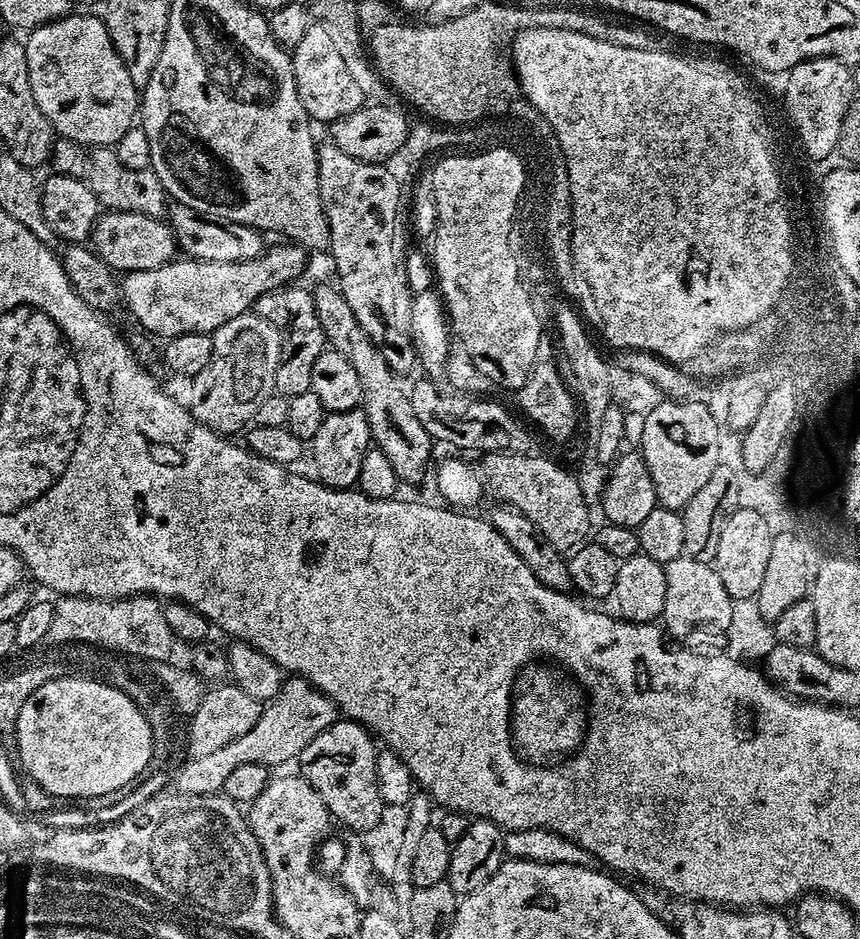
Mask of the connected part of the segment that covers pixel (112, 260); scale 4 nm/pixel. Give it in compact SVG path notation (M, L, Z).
M111 211L101 215L95 229L95 249L100 257L113 271L122 274L145 272L151 268L162 268L177 259L176 243L178 237L163 219L147 216L141 212Z

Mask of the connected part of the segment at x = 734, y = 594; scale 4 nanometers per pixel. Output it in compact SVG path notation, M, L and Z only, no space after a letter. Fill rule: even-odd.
M742 509L725 521L714 548L714 551L716 550L714 567L733 601L748 599L751 601L757 597L768 570L773 540L767 517L760 512Z

